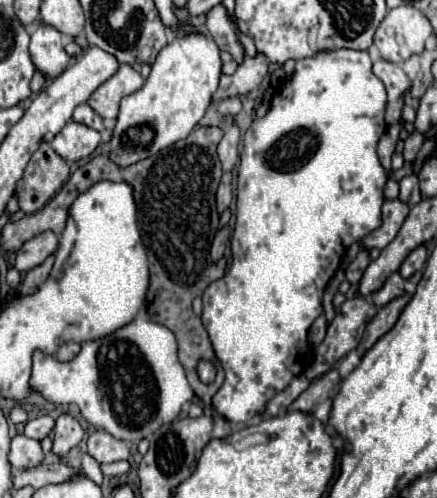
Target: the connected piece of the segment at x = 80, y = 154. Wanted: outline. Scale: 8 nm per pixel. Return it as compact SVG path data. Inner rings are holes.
M68 122L50 142L56 154L68 162L88 158L98 148L98 144L100 144L100 132L78 122Z

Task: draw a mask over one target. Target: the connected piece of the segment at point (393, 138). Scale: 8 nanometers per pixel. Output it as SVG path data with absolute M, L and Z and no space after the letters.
M402 120L397 124L389 126L387 133L385 131L378 142L379 160L382 162L382 166L384 166L386 170L390 170L390 156L392 156L392 152L395 152L401 128Z

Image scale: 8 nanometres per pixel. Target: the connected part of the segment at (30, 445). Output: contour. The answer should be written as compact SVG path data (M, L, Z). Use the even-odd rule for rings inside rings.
M16 434L12 438L10 454L8 454L12 468L16 468L16 470L32 468L32 466L38 466L42 462L42 458L44 458L44 454L42 454L38 440L26 438L24 434Z

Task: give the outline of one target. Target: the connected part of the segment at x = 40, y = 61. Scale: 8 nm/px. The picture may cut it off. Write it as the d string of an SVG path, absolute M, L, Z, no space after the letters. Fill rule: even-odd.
M40 24L40 28L32 34L30 56L36 70L48 80L58 78L70 62L70 56L64 50L62 34L44 24Z

